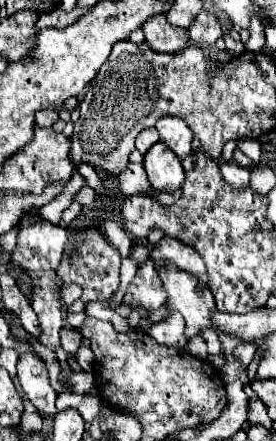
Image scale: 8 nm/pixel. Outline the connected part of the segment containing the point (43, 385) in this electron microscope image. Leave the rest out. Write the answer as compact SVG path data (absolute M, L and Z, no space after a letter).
M20 353L18 361L18 379L22 391L38 409L44 419L50 419L58 413L56 409L56 391L48 381L48 371L44 361L36 353Z

